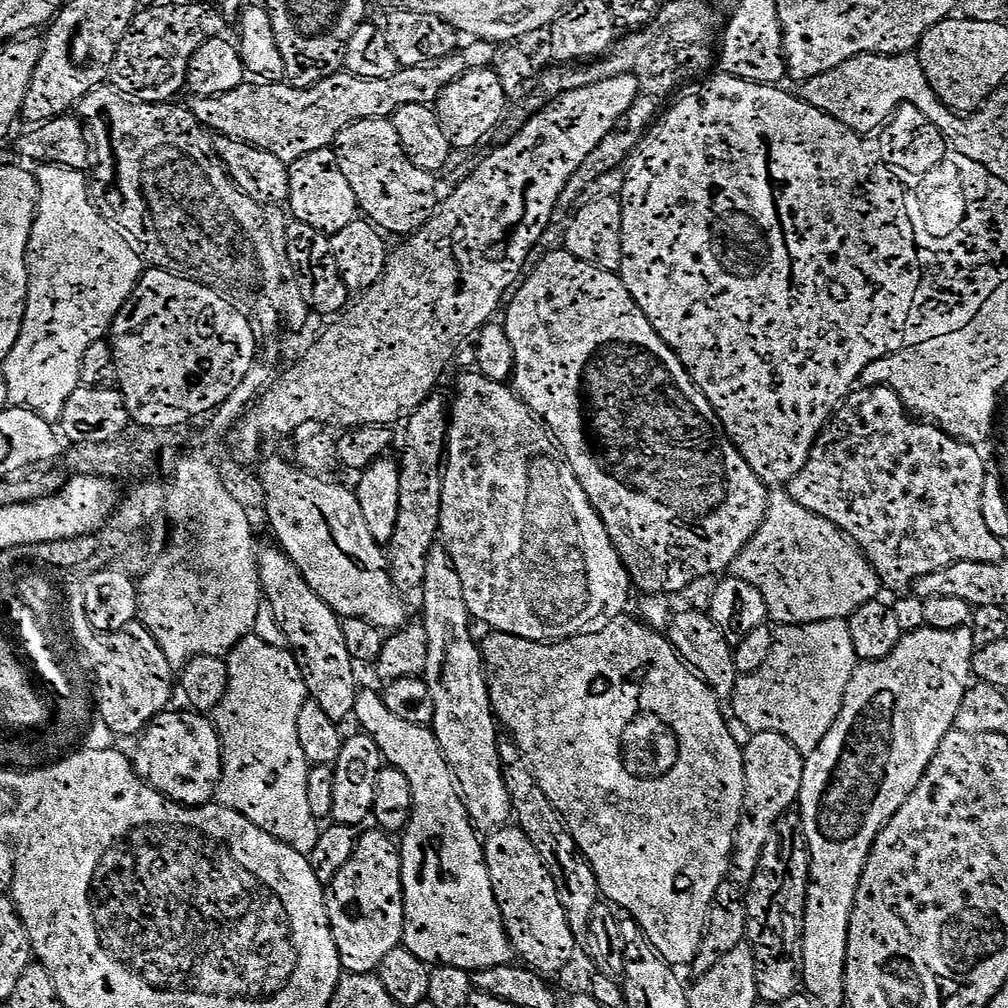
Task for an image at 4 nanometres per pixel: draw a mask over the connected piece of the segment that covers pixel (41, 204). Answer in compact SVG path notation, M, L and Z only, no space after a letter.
M42 164L35 169L34 172L36 178L36 185L40 188L40 197L36 203L36 217L32 223L32 233L28 239L28 301L26 302L26 310L24 311L24 321L22 322L22 330L18 334L18 342L14 342L14 350L10 350L8 357L2 362L2 371L6 374L6 386L10 386L10 398L12 399L12 404L17 408L28 408L31 412L37 412L42 419L49 422L59 421L60 416L64 413L64 407L66 402L70 398L70 394L74 394L74 390L78 387L81 387L80 383L80 367L82 366L82 354L86 354L86 349L90 346L94 346L94 342L105 339L112 331L112 323L116 320L116 315L122 310L122 306L130 298L130 294L135 292L136 284L140 281L142 273L145 271L146 265L143 260L140 259L138 254L134 254L132 247L128 245L127 240L124 239L123 235L113 225L104 217L104 215L98 211L96 205L92 203L90 199L90 180L84 172L76 172L72 168L63 168L57 164Z

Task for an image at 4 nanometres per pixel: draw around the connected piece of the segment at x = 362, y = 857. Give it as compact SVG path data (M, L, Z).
M383 830L361 831L356 838L354 854L350 854L350 862L338 870L338 874L327 885L324 905L328 908L328 921L334 938L334 946L338 946L340 967L348 974L372 974L379 969L382 958L390 954L390 950L401 947L404 939L404 891L402 890L402 874L400 873L400 850L395 840Z

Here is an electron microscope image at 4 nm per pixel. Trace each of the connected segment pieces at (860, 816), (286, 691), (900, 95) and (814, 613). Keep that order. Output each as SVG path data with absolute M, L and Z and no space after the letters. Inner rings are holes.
M925 626L919 628L917 632L901 635L898 646L894 646L894 650L886 659L857 663L854 674L850 678L850 686L846 686L842 710L838 714L834 726L830 726L830 734L826 734L826 738L822 738L818 750L811 752L805 759L800 799L798 801L798 815L800 821L804 824L804 837L808 843L810 883L808 886L806 914L804 915L804 979L802 984L806 989L807 995L817 1002L825 1000L828 1004L843 1005L845 1003L844 967L848 961L848 927L852 917L852 908L856 904L856 891L860 885L860 879L864 873L868 855L880 831L892 821L892 815L904 805L906 798L910 798L910 794L914 794L918 782L922 782L922 778L926 774L926 770L930 766L930 762L934 758L942 738L946 738L946 734L955 729L956 719L958 718L958 706L962 706L962 698L970 687L970 681L973 679L973 651L971 627L959 628L958 630L934 630Z
M249 634L227 653L228 685L222 702L214 713L216 732L220 736L220 750L224 754L224 769L220 775L219 803L232 808L238 814L250 818L254 826L266 830L286 846L298 850L298 854L311 857L318 846L322 828L310 814L310 798L306 795L306 778L309 762L298 743L298 710L309 699L308 688L300 675L295 655L284 648L275 648L255 634Z
M915 55L903 56L855 56L852 60L842 62L829 72L818 74L814 78L803 81L802 99L810 106L822 110L828 116L833 116L852 130L874 130L878 122L888 111L899 104L909 102L928 102L933 99L932 87L926 82L924 71Z
M776 490L768 497L768 509L764 521L758 526L754 538L740 551L734 568L737 573L747 573L748 564L756 569L750 573L758 591L764 593L769 617L776 616L776 624L813 624L823 620L847 620L866 602L881 595L882 585L870 562L860 553L856 544L845 536L834 522L798 506L787 490Z

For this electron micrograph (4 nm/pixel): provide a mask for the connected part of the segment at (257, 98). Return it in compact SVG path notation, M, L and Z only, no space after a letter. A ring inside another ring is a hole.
M463 51L451 52L446 58L437 60L435 64L422 64L419 68L401 68L390 78L362 78L353 72L343 70L325 80L320 80L312 88L296 88L287 82L265 84L263 82L245 82L221 96L201 96L193 99L190 111L196 117L197 124L209 133L228 136L231 140L241 140L263 152L274 154L283 164L291 166L295 160L302 158L314 150L331 147L336 135L356 120L378 120L390 118L402 106L411 104L435 105L436 99L446 86L450 86L466 71Z

